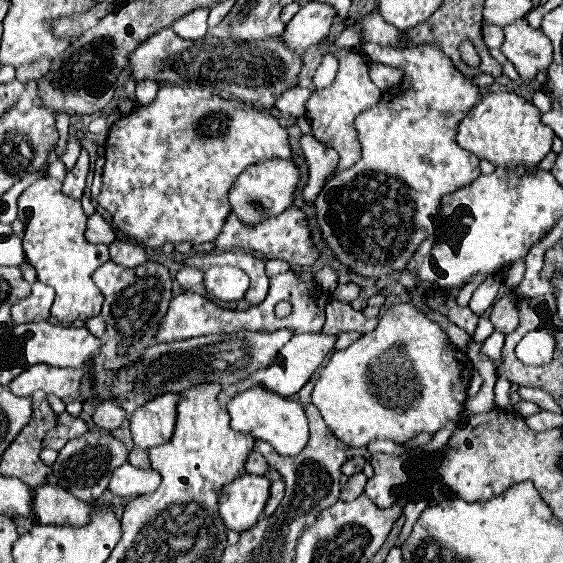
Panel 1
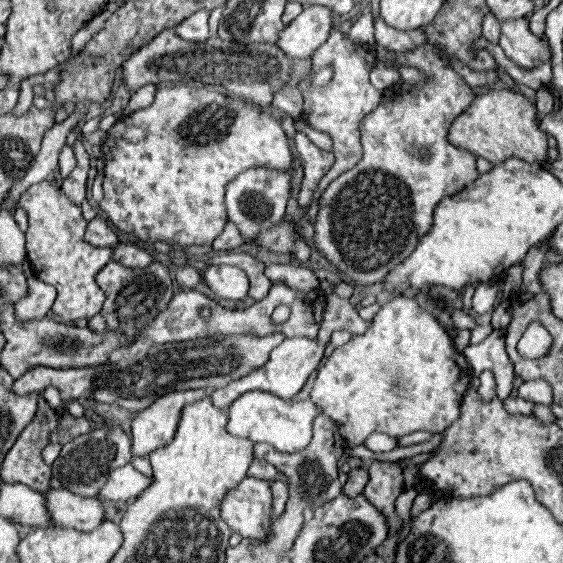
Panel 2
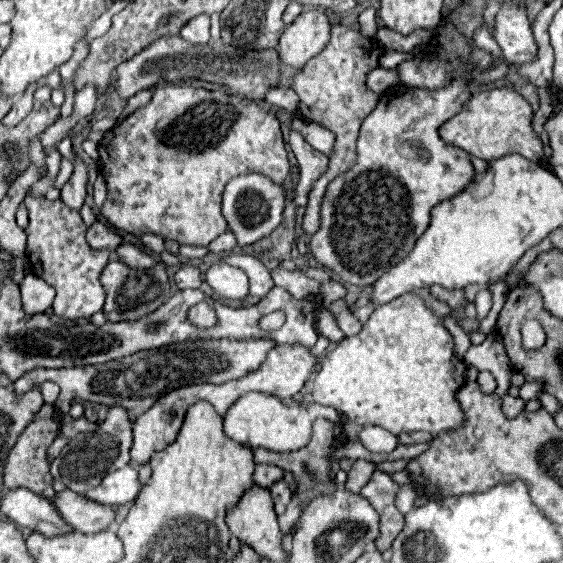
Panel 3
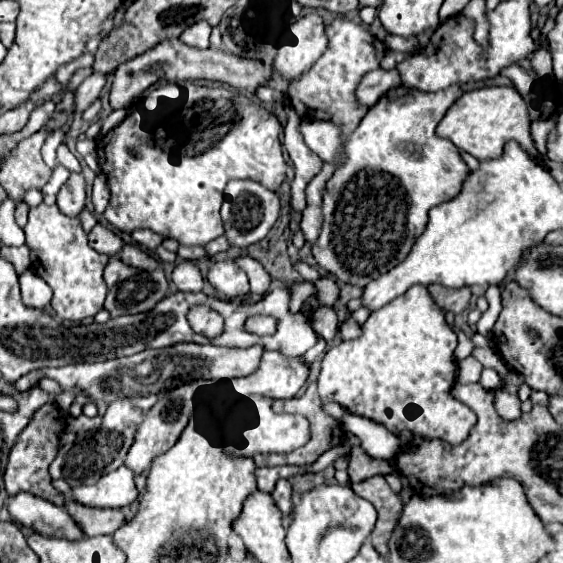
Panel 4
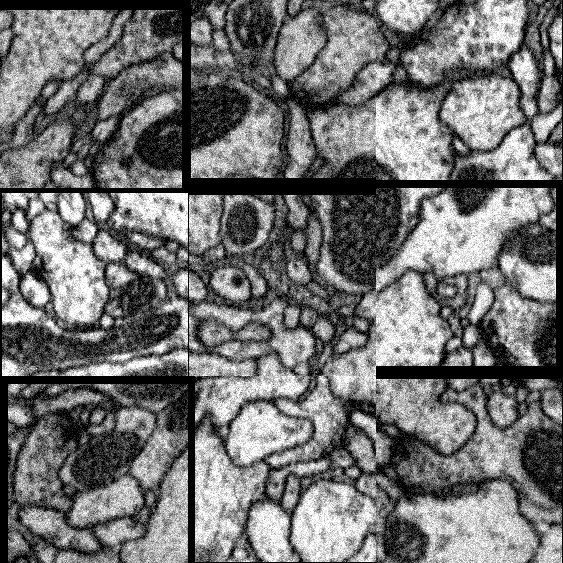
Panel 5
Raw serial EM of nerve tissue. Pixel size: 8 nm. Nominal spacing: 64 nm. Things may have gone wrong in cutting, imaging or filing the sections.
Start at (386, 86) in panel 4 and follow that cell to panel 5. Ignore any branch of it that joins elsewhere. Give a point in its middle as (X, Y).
(375, 76)

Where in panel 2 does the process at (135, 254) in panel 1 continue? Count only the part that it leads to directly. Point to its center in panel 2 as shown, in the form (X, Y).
(132, 256)

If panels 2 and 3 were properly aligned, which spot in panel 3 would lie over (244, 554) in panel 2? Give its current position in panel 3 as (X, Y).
(244, 554)

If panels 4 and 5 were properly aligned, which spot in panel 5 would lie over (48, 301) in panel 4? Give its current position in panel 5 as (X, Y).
(50, 305)

